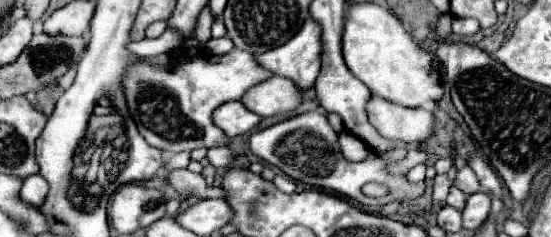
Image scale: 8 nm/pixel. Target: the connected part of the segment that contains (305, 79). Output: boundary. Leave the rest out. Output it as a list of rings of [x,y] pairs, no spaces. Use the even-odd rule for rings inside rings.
[[[307,19],[305,25],[299,29],[299,33],[295,37],[291,37],[291,41],[287,41],[285,45],[271,49],[263,55],[255,55],[255,61],[267,69],[273,75],[281,75],[291,79],[299,91],[307,91],[313,87],[317,75],[319,75],[319,67],[321,67],[321,29],[317,27],[317,23],[313,19]]]

